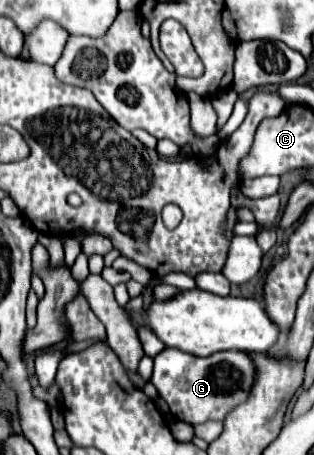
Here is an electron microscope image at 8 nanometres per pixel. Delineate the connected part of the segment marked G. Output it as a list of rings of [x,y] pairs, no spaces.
[[[163,349],[155,357],[151,383],[157,387],[171,413],[189,425],[199,425],[211,419],[223,421],[225,415],[247,399],[255,379],[255,365],[243,351],[219,351],[209,357],[195,357],[177,349]]]

